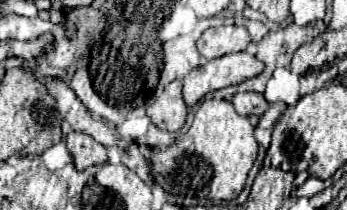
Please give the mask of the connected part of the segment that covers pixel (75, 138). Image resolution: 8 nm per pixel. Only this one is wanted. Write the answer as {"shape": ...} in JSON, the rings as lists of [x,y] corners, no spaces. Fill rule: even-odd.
{"shape":[[[72,131],[66,137],[66,147],[70,151],[70,155],[74,157],[74,165],[78,171],[92,167],[92,165],[102,165],[106,163],[106,147],[96,143],[90,135],[84,133],[76,133]]]}

